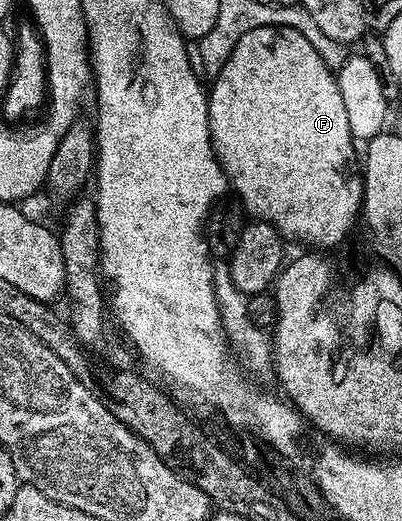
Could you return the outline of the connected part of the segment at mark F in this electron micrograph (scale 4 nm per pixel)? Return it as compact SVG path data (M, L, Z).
M273 24L272 26L260 26L256 30L248 30L240 42L236 42L236 50L228 58L224 70L220 70L218 75L213 77L211 87L208 92L210 102L210 137L214 143L214 153L218 155L218 160L222 168L226 171L226 178L231 189L238 191L238 196L242 199L241 207L247 213L251 212L251 217L266 220L274 225L283 237L294 240L303 240L306 246L317 246L319 249L330 248L333 244L338 244L346 235L355 231L358 218L355 215L355 208L362 200L362 190L364 180L361 175L354 176L354 147L356 141L348 128L348 113L344 110L344 97L340 94L340 86L335 69L329 68L324 62L324 58L300 34L300 30L295 28L285 28L282 24Z

